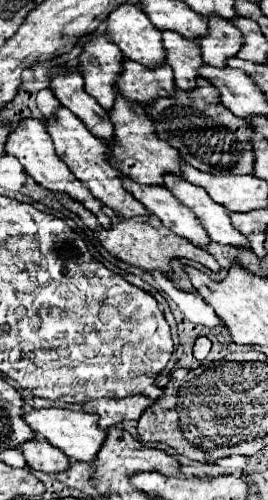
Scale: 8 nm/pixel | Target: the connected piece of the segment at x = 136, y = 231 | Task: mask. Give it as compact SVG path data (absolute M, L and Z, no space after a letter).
M62 195L62 205L76 213L84 225L92 231L100 231L102 237L98 237L98 241L102 243L102 247L106 251L110 251L114 257L126 261L126 263L132 263L144 271L152 271L152 269L160 269L162 273L170 273L170 259L172 257L186 257L186 259L194 259L198 263L202 263L204 267L208 267L210 271L218 271L220 265L216 263L216 259L202 247L194 247L194 243L190 243L188 239L182 239L178 235L174 235L170 229L162 227L162 223L156 219L156 215L138 215L138 217L132 217L132 219L126 219L126 217L120 217L120 215L114 215L114 223L110 225L110 229L104 229L96 215L92 215L92 211L86 211L86 207L74 199L70 199L68 195Z

